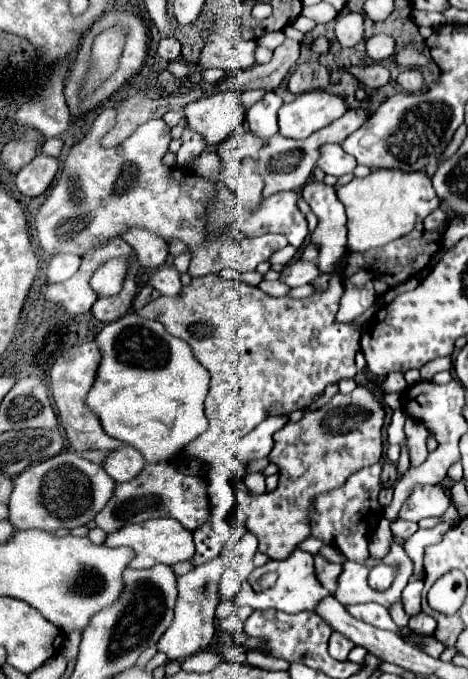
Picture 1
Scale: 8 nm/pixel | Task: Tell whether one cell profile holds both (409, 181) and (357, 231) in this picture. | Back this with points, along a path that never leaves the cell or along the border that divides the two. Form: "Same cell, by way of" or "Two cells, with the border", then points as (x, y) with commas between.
Same cell, by way of (385, 206)

